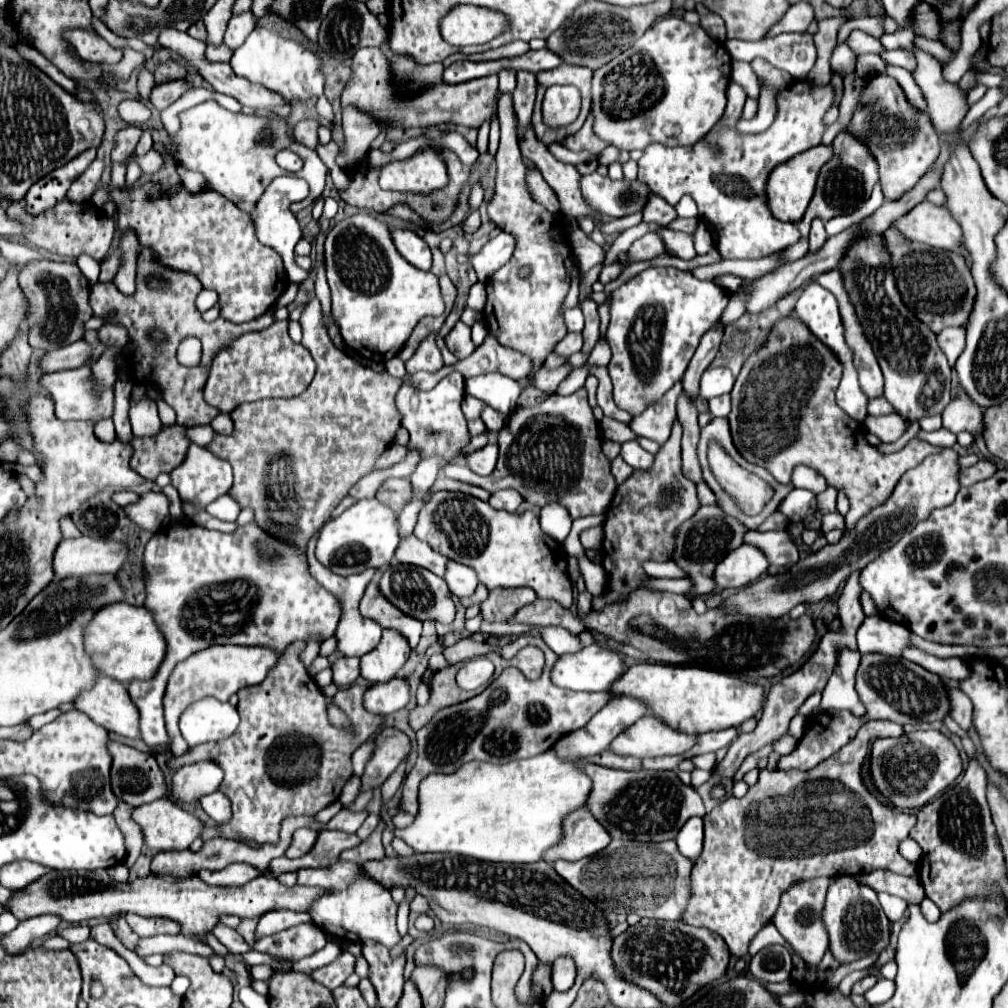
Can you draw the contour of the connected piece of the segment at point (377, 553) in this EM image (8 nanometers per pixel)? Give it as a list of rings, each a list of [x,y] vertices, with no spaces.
[[[363,499],[345,509],[339,517],[329,519],[317,537],[315,555],[317,559],[337,575],[347,577],[349,573],[361,573],[367,567],[383,567],[391,561],[399,543],[399,525],[395,511],[377,499]]]

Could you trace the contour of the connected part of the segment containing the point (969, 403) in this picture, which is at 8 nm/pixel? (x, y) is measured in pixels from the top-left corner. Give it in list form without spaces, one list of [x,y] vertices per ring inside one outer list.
[[[959,385],[955,399],[945,407],[942,413],[942,425],[953,433],[969,431],[971,435],[983,435],[985,425],[983,425],[983,407],[977,405]]]

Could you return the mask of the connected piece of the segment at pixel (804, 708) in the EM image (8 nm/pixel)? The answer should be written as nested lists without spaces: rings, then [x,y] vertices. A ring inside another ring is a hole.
[[[813,693],[801,707],[799,707],[799,711],[797,711],[797,715],[803,715],[803,717],[807,717],[815,707],[819,707],[819,701],[821,701],[821,693]]]

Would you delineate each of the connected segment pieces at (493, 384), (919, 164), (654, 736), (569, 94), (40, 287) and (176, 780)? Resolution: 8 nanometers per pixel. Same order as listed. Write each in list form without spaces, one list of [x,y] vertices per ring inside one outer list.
[[[483,373],[465,379],[465,393],[483,399],[503,415],[509,415],[515,409],[521,385],[501,373]]]
[[[875,75],[865,81],[857,109],[845,127],[853,137],[869,147],[869,153],[879,165],[879,181],[885,199],[895,201],[927,173],[939,157],[939,137],[929,121],[929,115],[917,111],[905,97],[901,85],[889,75]]]
[[[651,715],[641,717],[625,731],[621,731],[609,745],[615,755],[621,757],[661,757],[661,755],[681,755],[691,749],[695,735],[677,733],[667,729],[665,723],[655,721]]]
[[[553,85],[543,99],[543,121],[549,127],[561,127],[577,119],[581,95],[573,85]]]
[[[29,261],[19,273],[19,287],[27,299],[27,329],[29,329],[29,345],[33,349],[59,349],[69,343],[75,343],[83,337],[83,323],[89,319],[89,281],[83,277],[79,267],[71,261]]]
[[[199,761],[175,771],[171,783],[173,799],[181,803],[195,803],[203,795],[215,793],[223,781],[221,767],[213,761]]]

